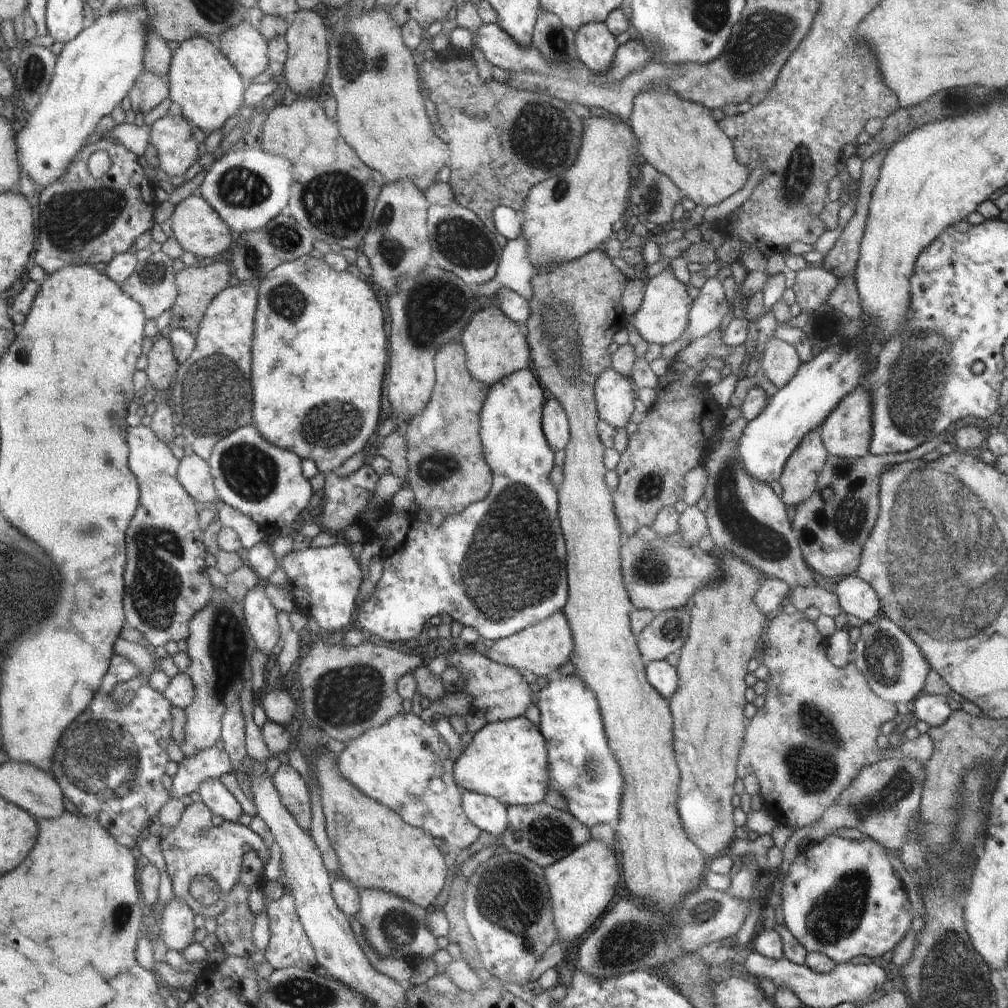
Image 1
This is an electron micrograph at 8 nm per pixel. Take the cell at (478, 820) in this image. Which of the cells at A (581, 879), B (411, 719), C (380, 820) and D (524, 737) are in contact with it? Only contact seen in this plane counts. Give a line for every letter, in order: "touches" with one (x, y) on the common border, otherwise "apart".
A: apart
B: touches (466, 814)
C: apart
D: touches (485, 795)

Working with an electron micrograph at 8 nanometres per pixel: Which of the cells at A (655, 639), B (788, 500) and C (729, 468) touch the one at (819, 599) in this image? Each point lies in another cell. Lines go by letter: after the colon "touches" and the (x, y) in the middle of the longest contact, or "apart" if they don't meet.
A: apart
B: apart
C: touches (803, 585)

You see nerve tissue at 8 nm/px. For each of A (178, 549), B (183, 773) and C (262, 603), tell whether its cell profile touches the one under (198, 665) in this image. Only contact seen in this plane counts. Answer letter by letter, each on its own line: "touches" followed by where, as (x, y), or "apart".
A: touches (195, 616)
B: touches (200, 749)
C: touches (247, 628)

